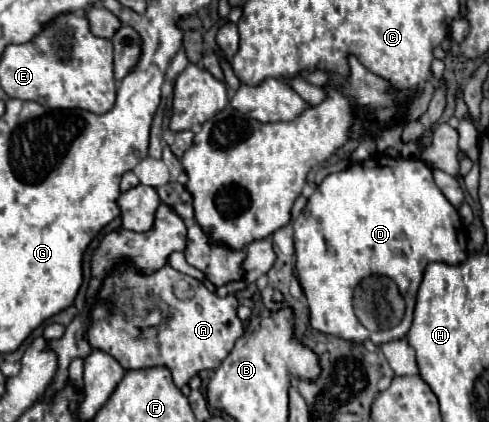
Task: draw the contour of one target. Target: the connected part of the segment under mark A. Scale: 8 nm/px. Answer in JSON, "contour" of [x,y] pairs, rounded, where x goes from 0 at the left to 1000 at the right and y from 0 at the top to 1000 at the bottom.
{"contour":[[[245,618],[196,694],[196,713],[180,751],[180,808],[192,827],[237,846],[258,879],[335,865],[352,879],[356,912],[372,917],[409,879],[446,874],[454,851],[462,851],[462,841],[474,832],[479,813],[499,794],[499,770],[487,756],[483,732],[487,713],[479,699],[446,704],[442,694],[425,690],[417,671],[360,642],[352,628],[335,628],[311,652],[290,652],[270,633],[266,618]]]}

